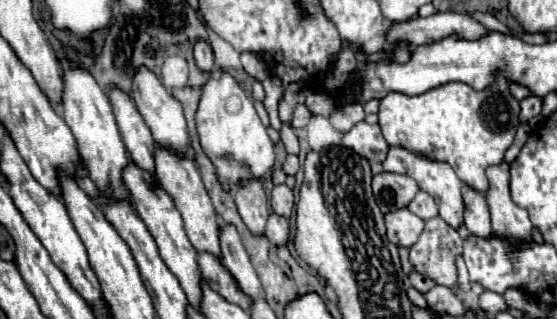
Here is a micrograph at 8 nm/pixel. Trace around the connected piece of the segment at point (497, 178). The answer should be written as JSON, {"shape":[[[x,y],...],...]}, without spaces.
{"shape":[[[502,162],[502,164],[490,166],[486,170],[486,176],[490,180],[486,200],[488,200],[490,214],[492,214],[494,236],[504,238],[512,244],[532,242],[532,222],[528,218],[528,212],[516,206],[510,198],[508,164]]]}

